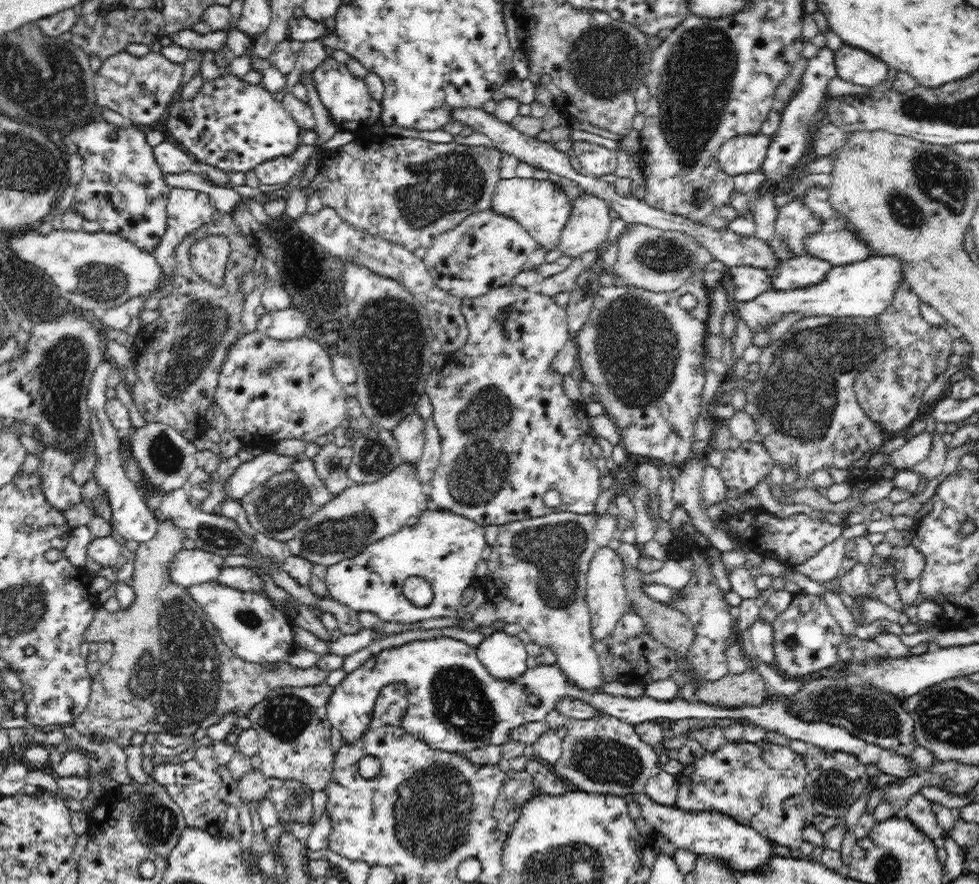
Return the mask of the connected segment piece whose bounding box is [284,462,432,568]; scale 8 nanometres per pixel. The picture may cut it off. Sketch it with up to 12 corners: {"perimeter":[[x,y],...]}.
{"perimeter":[[416,466],[346,488],[284,544],[326,568],[430,510]]}

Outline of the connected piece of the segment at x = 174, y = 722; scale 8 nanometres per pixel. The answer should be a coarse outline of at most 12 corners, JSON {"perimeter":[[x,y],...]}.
{"perimeter":[[140,543],[134,600],[85,632],[113,655],[72,725],[124,747],[184,734],[328,671],[268,671],[221,640],[169,566]]}

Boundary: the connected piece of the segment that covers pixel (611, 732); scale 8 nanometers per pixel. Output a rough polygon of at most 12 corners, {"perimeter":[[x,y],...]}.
{"perimeter":[[632,725],[567,728],[552,768],[576,791],[639,795],[663,770]]}

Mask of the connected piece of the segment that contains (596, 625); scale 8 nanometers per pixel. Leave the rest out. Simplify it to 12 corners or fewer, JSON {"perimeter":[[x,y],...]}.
{"perimeter":[[592,557],[586,604],[594,641],[612,636],[627,612],[622,559]]}

